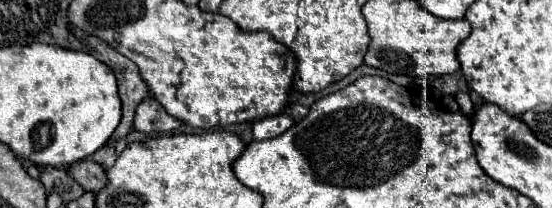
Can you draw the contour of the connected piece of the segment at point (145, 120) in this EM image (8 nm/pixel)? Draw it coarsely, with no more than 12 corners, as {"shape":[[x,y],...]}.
{"shape":[[146,97],[134,115],[142,133],[170,133],[180,127],[156,99]]}

